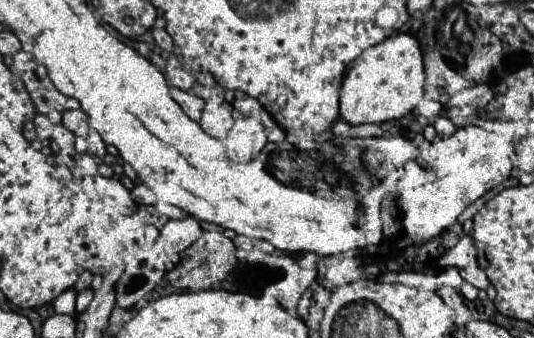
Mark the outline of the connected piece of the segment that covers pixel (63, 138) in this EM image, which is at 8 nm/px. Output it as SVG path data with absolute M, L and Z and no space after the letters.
M61 123L61 125L55 125L55 131L53 131L53 141L59 145L59 147L73 147L73 141L75 141L75 135Z

